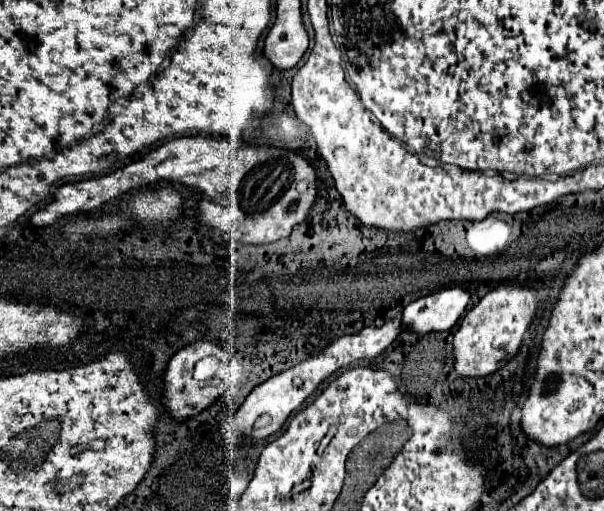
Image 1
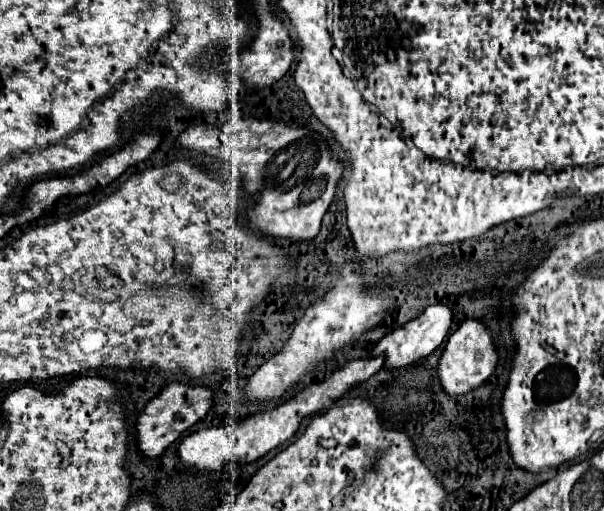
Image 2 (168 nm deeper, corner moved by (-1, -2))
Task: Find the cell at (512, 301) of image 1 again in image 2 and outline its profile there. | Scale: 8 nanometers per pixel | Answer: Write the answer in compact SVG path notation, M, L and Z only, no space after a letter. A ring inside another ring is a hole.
M464 320L460 328L448 338L438 362L438 378L448 394L466 394L486 382L498 364L498 348L488 326L482 320Z

